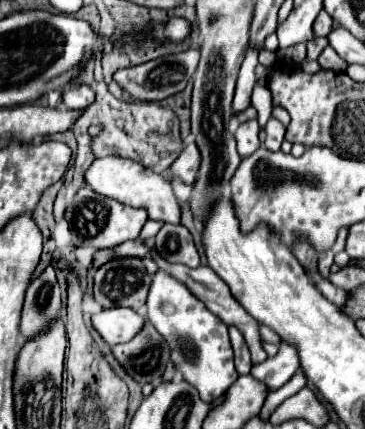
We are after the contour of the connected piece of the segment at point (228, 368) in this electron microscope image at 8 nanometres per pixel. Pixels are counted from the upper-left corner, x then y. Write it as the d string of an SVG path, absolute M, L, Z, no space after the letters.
M158 271L154 275L146 307L148 321L172 349L170 357L174 361L174 367L188 383L198 389L200 397L206 403L218 399L238 379L238 373L234 369L234 353L228 339L228 327L222 323L222 319L210 313L200 299L196 299L180 281L164 271Z

